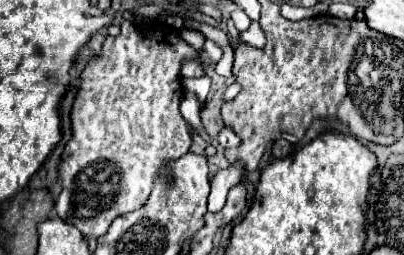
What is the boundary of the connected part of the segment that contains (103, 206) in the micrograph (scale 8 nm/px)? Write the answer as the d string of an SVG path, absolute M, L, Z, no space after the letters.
M133 20L121 24L117 38L107 36L101 54L93 56L79 76L75 100L71 106L73 136L65 144L59 160L61 194L55 202L59 218L77 226L85 236L101 236L107 232L117 216L141 208L153 188L157 168L163 160L181 158L191 146L191 128L179 112L179 98L183 94L179 68L187 58L201 56L179 38L175 28L155 22L155 28L143 28Z

